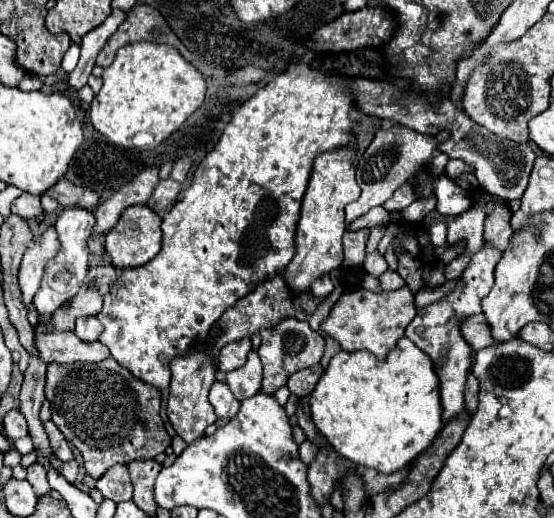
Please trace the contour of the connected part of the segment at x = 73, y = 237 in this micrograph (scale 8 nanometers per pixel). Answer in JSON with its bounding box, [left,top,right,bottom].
[34,208,94,324]

